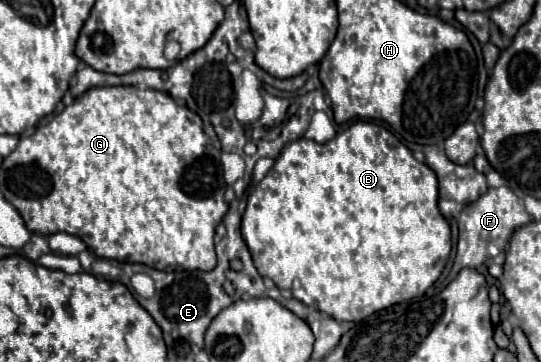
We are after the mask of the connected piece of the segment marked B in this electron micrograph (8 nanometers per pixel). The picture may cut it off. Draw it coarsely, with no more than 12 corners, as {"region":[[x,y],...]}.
{"region":[[385,126],[287,144],[263,278],[339,322],[423,296],[451,230]]}

